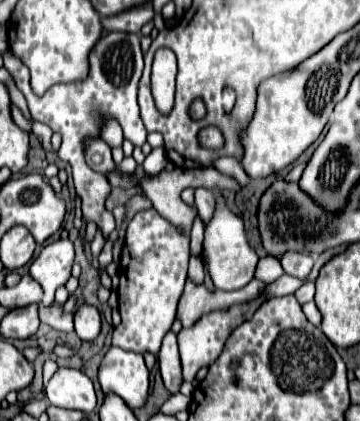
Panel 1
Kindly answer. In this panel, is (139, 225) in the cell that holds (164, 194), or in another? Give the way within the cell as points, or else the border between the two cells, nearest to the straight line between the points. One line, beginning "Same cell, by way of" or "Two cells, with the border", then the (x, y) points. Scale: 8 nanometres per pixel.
Two cells, with the border (153, 208), (167, 219), (171, 225), (180, 230), (184, 236), (189, 237)

